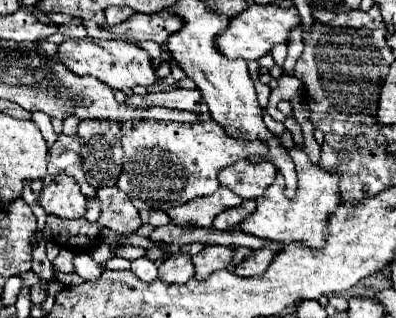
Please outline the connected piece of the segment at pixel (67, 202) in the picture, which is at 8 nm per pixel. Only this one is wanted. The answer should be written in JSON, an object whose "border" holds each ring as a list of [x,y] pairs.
{"border":[[[58,174],[52,184],[44,186],[40,206],[46,214],[58,218],[82,218],[86,212],[86,198],[72,176]]]}

